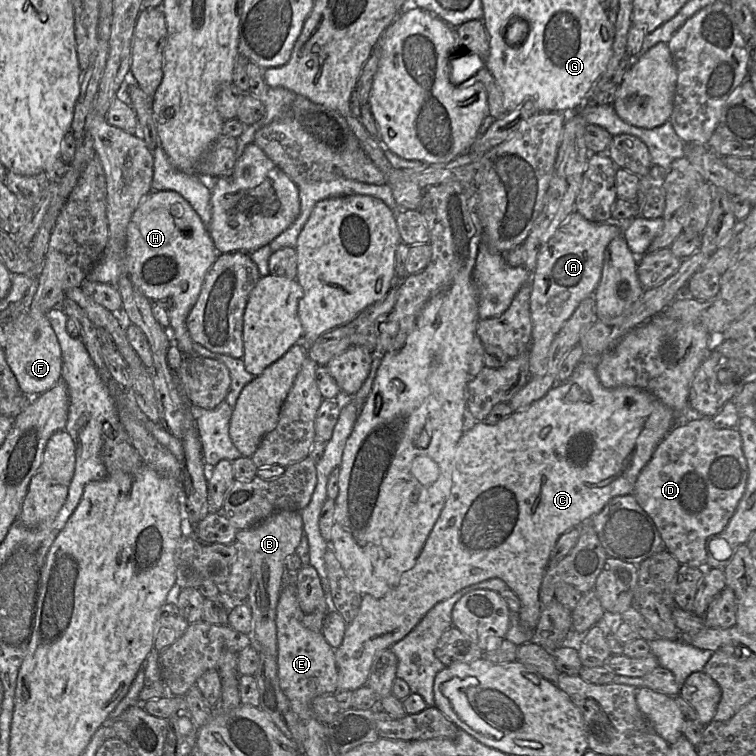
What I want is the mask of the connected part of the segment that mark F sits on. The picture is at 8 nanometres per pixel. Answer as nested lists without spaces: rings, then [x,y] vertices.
[[[23,313],[2,325],[1,337],[7,363],[24,394],[38,396],[62,379],[61,348],[47,316],[34,319],[27,313]]]

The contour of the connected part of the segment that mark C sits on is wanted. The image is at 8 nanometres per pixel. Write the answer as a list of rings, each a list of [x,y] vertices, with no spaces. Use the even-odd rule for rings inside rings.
[[[582,361],[578,363],[572,375],[564,382],[556,383],[548,393],[530,406],[513,412],[508,418],[488,424],[478,421],[469,431],[465,432],[458,442],[453,459],[453,477],[450,496],[443,511],[436,521],[415,566],[407,571],[399,584],[382,598],[369,594],[363,595],[362,603],[354,620],[346,627],[341,645],[335,649],[335,660],[338,670],[338,689],[355,691],[368,683],[371,667],[375,658],[385,649],[403,639],[422,620],[422,618],[439,602],[442,602],[461,589],[491,578],[503,580],[521,600],[519,619],[527,630],[535,630],[539,621],[541,602],[539,598],[541,583],[549,564],[550,555],[561,535],[574,527],[580,527],[598,514],[614,497],[632,494],[635,482],[651,459],[660,442],[676,425],[676,415],[672,409],[664,405],[650,393],[632,386],[605,388],[600,383],[596,368]]]

